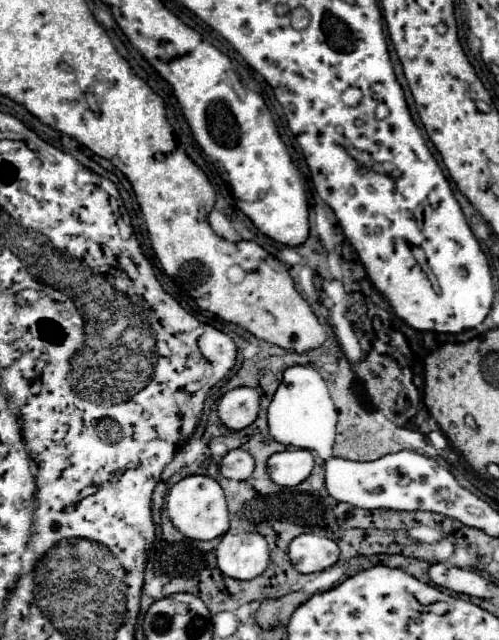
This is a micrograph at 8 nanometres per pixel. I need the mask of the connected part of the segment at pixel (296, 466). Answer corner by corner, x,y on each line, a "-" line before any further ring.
307,449
281,451
271,455
271,459
267,461
267,473
277,485
293,487
309,477
313,465
313,455

